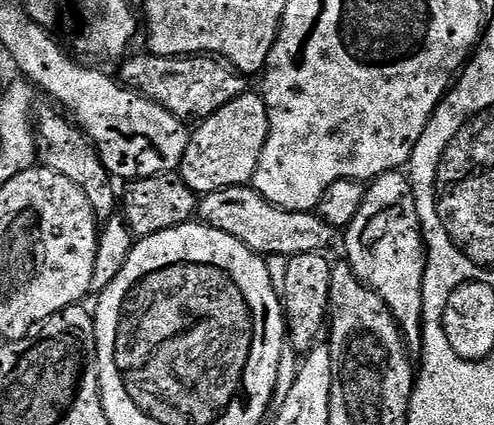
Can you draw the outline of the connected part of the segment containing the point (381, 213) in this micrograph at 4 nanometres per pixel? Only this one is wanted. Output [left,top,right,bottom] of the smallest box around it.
[343,169,428,340]

